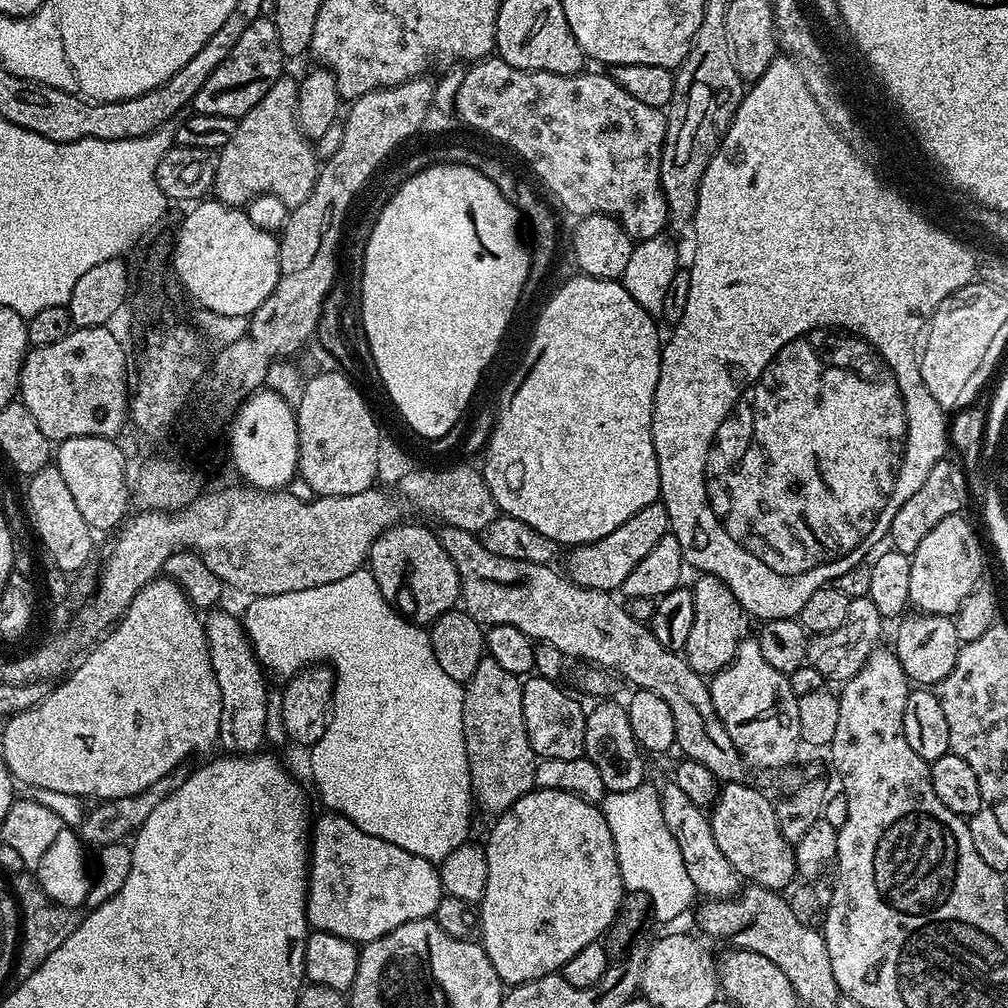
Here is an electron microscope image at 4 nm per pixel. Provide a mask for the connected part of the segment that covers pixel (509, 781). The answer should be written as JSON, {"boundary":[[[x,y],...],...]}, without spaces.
{"boundary":[[[489,655],[478,662],[478,670],[474,670],[464,688],[462,726],[472,779],[472,795],[479,811],[481,808],[491,814],[502,813],[514,806],[518,798],[533,791],[536,783],[538,757],[530,746],[526,722],[522,718],[523,689],[521,677],[498,666],[498,662],[494,662],[494,658]]]}

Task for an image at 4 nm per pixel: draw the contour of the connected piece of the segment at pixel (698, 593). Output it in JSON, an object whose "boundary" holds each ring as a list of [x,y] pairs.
{"boundary":[[[703,574],[695,578],[696,584],[691,585],[694,598],[694,627],[690,630],[690,638],[686,638],[683,655],[694,671],[701,674],[715,674],[735,658],[741,640],[745,639],[746,613],[738,598],[734,598],[730,586],[722,582],[722,578]]]}

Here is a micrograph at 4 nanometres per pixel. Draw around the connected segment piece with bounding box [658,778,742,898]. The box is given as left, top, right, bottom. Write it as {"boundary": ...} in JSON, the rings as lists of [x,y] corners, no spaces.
{"boundary":[[[668,778],[664,785],[659,785],[662,808],[662,818],[674,836],[678,849],[682,852],[682,859],[690,879],[696,887],[697,893],[704,898],[727,898],[735,896],[742,887],[742,877],[726,862],[726,854],[718,850],[718,842],[714,842],[714,830],[709,813],[703,807],[695,805],[686,796],[685,791],[672,778]]]}

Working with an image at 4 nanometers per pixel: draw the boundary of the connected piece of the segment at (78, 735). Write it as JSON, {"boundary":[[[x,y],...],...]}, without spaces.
{"boundary":[[[167,578],[151,580],[146,586],[137,590],[136,597],[120,617],[118,623],[95,645],[87,649],[88,657],[77,663],[67,673],[68,680],[61,679],[53,692],[45,691],[37,704],[7,717],[4,724],[4,752],[2,758],[6,762],[8,772],[13,781],[29,784],[29,789],[56,790],[59,793],[70,794],[81,798],[93,796],[93,801],[103,802],[114,798],[126,798],[130,794],[138,794],[146,790],[146,786],[154,786],[162,774],[170,774],[170,770],[181,767],[187,756],[195,752],[204,752],[211,744],[217,743],[220,734],[220,719],[222,718],[222,694],[218,690],[218,678],[214,678],[214,666],[210,662],[208,635],[204,632],[205,621],[198,617],[197,609],[184,597],[184,591]]]}

